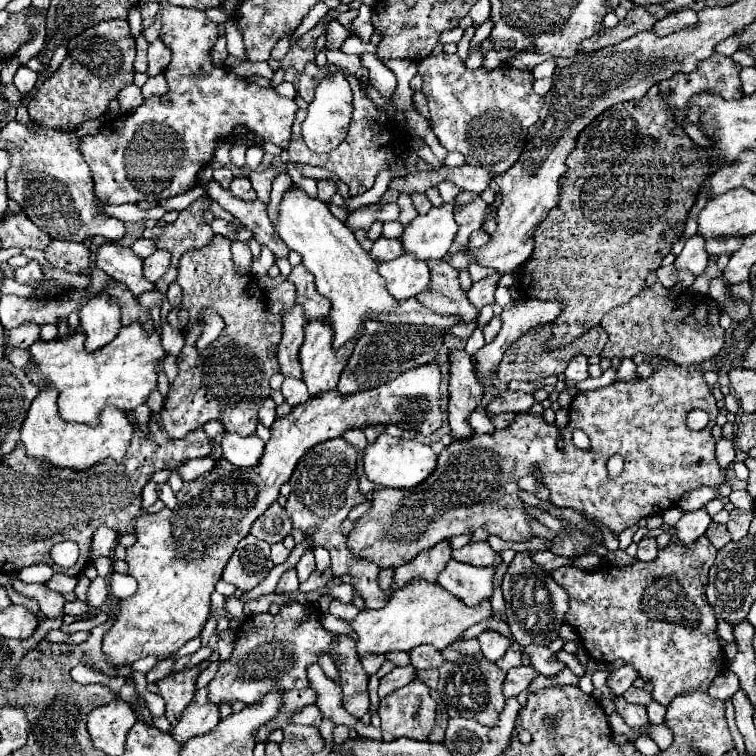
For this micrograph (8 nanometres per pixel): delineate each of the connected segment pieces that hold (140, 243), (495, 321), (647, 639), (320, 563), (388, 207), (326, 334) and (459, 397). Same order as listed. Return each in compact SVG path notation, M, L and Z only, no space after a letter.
M138 238L138 240L132 244L132 250L136 252L136 256L140 256L140 258L148 258L152 252L156 252L156 244L152 244L152 240Z
M494 316L492 320L490 320L490 324L486 324L484 328L482 328L482 332L484 332L484 340L486 340L486 344L488 342L492 342L494 338L496 338L496 334L498 334L498 330L500 330L500 316Z
M704 534L690 546L670 542L666 548L658 550L656 560L652 562L634 560L624 568L602 566L594 570L570 566L554 570L552 576L564 590L568 590L570 610L566 622L576 628L586 652L600 662L614 662L622 658L624 662L634 664L634 668L640 672L640 678L652 682L652 698L662 706L670 706L680 692L708 690L714 676L726 668L726 658L716 636L716 616L712 606L706 602L704 592L708 570L715 558L716 548Z
M316 546L314 548L314 556L316 556L316 570L318 572L324 572L326 568L330 568L330 556L328 556L328 552L324 548Z
M378 202L350 212L344 224L346 224L346 228L350 228L352 232L356 232L356 230L368 230L376 220L380 220L380 222L398 220L398 214L400 214L400 210L398 210L396 203L384 204Z
M316 318L304 326L304 344L300 348L300 362L304 372L304 384L308 386L310 394L334 390L338 378L352 356L356 340L346 342L342 348L332 348L334 330L328 322Z
M466 352L450 354L450 402L448 402L448 424L454 440L466 440L474 432L468 424L468 416L480 406L484 390L474 374L472 358Z

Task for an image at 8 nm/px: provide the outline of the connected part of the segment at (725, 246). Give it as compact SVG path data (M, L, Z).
M724 236L724 238L718 238L718 240L708 240L706 242L706 248L708 248L708 254L732 254L736 252L736 248L740 248L742 244L742 236Z

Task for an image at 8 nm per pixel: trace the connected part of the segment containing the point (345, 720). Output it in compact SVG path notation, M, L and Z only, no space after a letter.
M318 664L308 666L308 680L310 680L310 688L318 694L316 706L320 708L324 718L332 720L334 726L354 728L358 732L358 736L362 736L362 738L382 740L380 728L374 728L372 724L364 724L362 720L344 712L344 708L342 708L342 688L334 680L330 680Z

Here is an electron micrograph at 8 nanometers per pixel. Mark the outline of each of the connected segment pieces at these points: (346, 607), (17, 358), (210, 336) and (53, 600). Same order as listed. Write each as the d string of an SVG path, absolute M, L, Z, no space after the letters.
M332 600L328 612L330 612L332 616L336 616L336 618L342 618L342 620L348 620L348 622L350 622L350 620L353 620L354 616L358 614L358 608L352 606L352 604L344 604L344 602Z
M14 348L14 350L8 352L8 358L10 358L10 362L12 362L16 368L26 370L26 366L30 368L30 358L32 358L32 354L30 354L28 350L18 350L18 348Z
M206 308L206 310L202 312L202 334L200 334L198 342L196 342L198 352L204 352L204 348L206 348L208 344L212 344L212 342L220 336L220 332L222 332L224 328L226 328L226 326L224 326L224 320L222 320L212 308Z
M12 574L10 578L12 578L14 590L18 590L20 594L26 594L26 596L38 600L40 610L42 610L48 618L56 618L56 616L62 614L62 608L64 608L66 600L64 600L64 596L62 596L60 592L52 592L52 590L48 590L44 584L26 584L26 582L22 582L16 574Z

